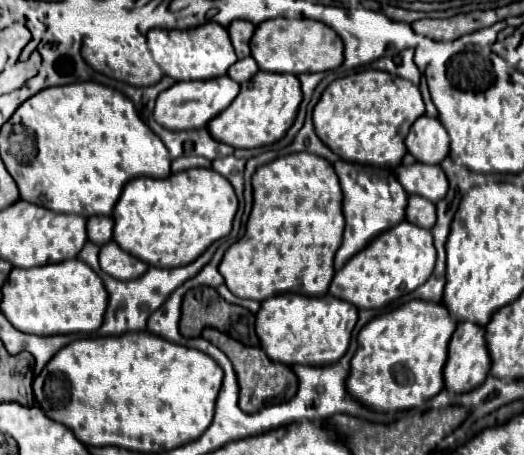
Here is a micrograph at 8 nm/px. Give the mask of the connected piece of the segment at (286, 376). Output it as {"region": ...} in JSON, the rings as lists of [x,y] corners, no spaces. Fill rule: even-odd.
{"region":[[[204,329],[202,337],[206,341],[210,341],[212,345],[216,345],[234,365],[236,377],[238,377],[238,385],[240,385],[240,397],[238,397],[238,405],[244,413],[256,413],[260,409],[264,409],[266,405],[278,405],[282,401],[288,401],[294,397],[294,391],[298,387],[298,379],[292,373],[290,367],[282,365],[282,363],[274,363],[270,361],[260,347],[246,347],[240,341],[220,333],[218,329]]]}

